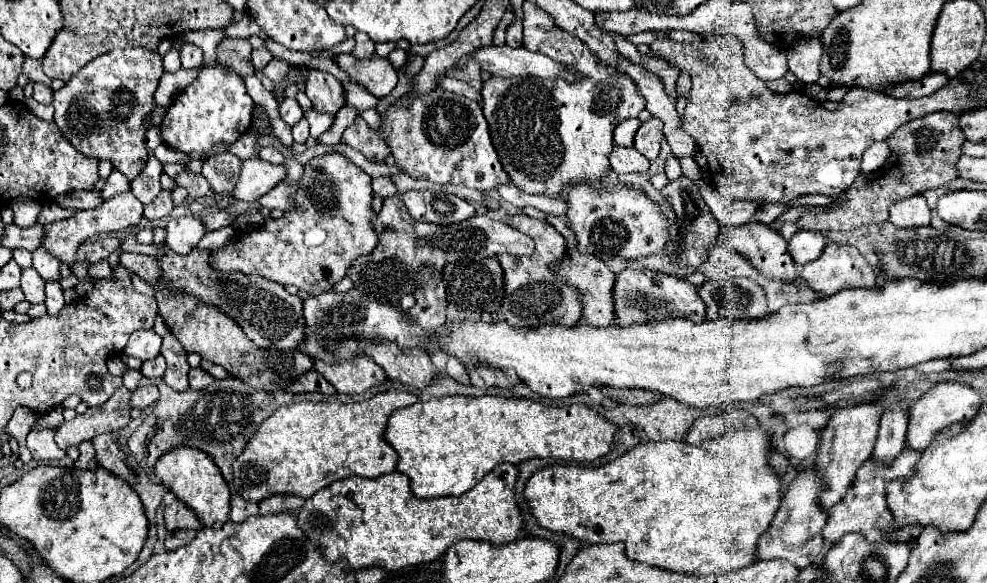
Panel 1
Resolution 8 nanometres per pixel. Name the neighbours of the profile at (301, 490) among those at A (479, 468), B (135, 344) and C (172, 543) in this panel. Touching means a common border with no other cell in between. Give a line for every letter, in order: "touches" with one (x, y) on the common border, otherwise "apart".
A: touches (386, 428)
B: apart
C: apart

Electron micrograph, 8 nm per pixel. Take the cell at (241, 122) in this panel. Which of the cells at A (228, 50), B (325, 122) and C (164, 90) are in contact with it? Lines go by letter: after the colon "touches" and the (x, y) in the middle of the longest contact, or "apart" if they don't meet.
A: touches (230, 68)
B: apart
C: touches (184, 89)

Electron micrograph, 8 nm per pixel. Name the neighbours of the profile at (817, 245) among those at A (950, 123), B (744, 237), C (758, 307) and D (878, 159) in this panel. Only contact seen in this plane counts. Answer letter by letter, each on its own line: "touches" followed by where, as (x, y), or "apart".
A: touches (814, 230)
B: touches (791, 256)
C: apart
D: apart

